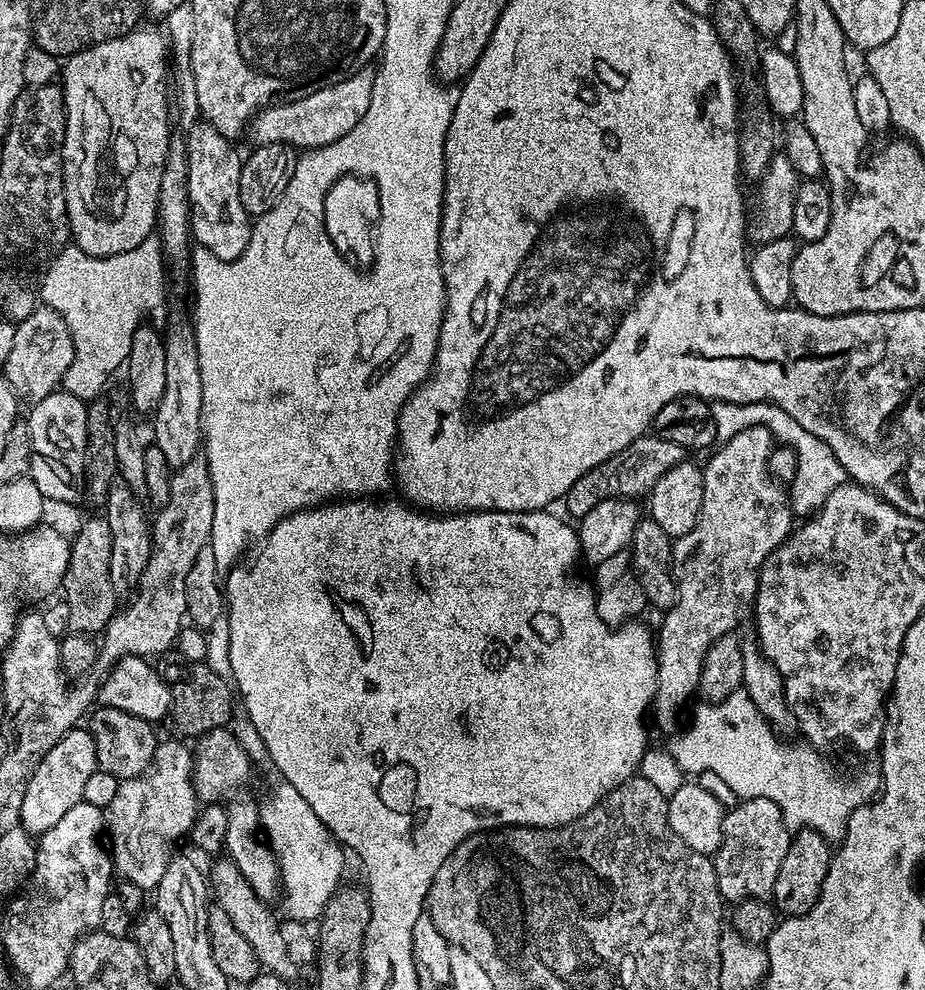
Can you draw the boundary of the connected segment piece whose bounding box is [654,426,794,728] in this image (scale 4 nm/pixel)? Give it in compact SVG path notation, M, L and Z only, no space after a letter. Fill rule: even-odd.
M762 426L743 428L734 434L734 438L723 441L711 453L713 456L709 458L708 464L703 465L704 489L698 522L694 522L694 530L690 530L690 534L675 537L672 546L672 577L676 579L676 601L672 608L663 613L660 636L658 632L654 640L658 670L654 704L660 707L660 720L668 728L676 724L676 712L672 708L682 707L692 695L697 695L702 666L710 646L718 638L729 635L735 629L732 627L736 624L736 612L755 601L760 567L764 560L793 531L794 517L789 493L781 481L772 479L768 469L773 447L770 430Z

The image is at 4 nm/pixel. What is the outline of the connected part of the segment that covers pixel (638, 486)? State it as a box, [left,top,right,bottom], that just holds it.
[563,434,686,518]

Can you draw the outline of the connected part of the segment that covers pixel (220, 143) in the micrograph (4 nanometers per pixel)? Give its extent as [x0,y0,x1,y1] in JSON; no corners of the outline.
[187,122,253,260]

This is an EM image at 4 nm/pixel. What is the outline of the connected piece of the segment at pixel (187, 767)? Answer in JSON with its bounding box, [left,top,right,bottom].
[106,738,198,890]

